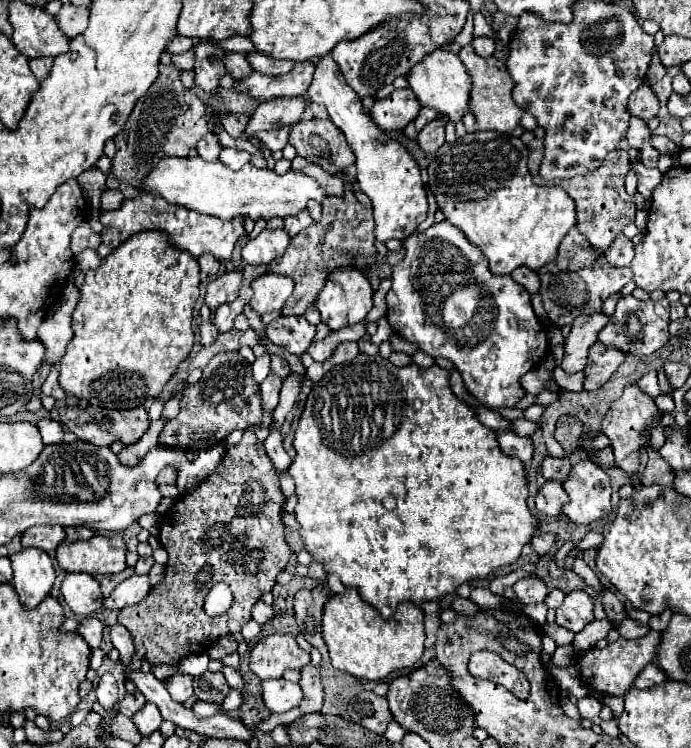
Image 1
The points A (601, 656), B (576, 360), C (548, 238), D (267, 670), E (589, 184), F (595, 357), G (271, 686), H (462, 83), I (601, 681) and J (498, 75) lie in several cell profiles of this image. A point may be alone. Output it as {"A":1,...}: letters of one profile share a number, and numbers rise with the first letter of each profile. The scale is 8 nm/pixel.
{"A":1,"B":2,"C":3,"D":4,"E":5,"F":6,"G":7,"H":8,"I":1,"J":9}

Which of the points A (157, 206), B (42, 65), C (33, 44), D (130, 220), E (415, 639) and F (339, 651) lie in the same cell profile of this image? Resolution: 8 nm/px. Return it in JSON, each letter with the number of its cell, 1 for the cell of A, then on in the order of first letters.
{"A":1,"B":2,"C":3,"D":1,"E":4,"F":4}

